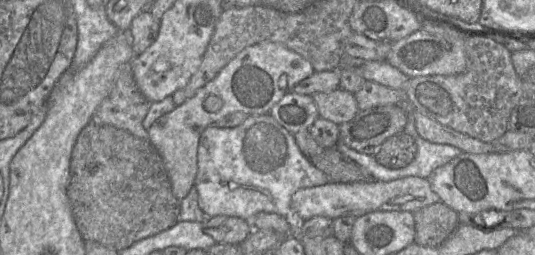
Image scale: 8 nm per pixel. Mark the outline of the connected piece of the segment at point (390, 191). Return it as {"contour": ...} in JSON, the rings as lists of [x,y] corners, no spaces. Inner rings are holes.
{"contour":[[[409,176],[391,181],[370,180],[353,183],[330,182],[325,185],[301,188],[291,199],[292,212],[306,221],[316,216],[335,219],[342,216],[359,217],[374,211],[415,212],[425,206],[440,202],[429,179]]]}

